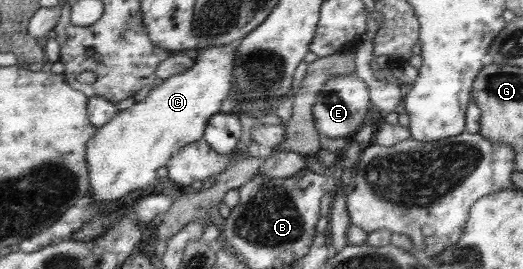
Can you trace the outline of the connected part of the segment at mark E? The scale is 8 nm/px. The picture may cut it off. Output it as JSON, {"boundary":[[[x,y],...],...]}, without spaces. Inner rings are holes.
{"boundary":[[[355,74],[332,77],[319,90],[313,105],[313,116],[316,129],[330,139],[351,139],[368,120],[368,110],[372,105],[369,99],[369,88]]]}

